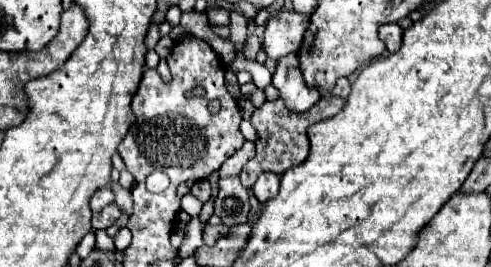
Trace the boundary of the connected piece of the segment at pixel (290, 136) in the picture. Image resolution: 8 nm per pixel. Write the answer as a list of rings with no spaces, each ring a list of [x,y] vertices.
[[[322,96],[308,112],[290,112],[280,98],[278,100],[272,100],[272,102],[266,100],[260,108],[256,108],[256,112],[250,118],[250,124],[254,126],[254,130],[258,134],[258,140],[254,142],[256,144],[256,156],[240,172],[242,186],[244,188],[252,188],[254,182],[256,182],[256,178],[262,172],[284,174],[286,170],[302,164],[306,160],[306,156],[308,156],[308,150],[310,150],[306,130],[312,124],[338,114],[344,104],[346,104],[346,100],[340,98],[340,96]]]

